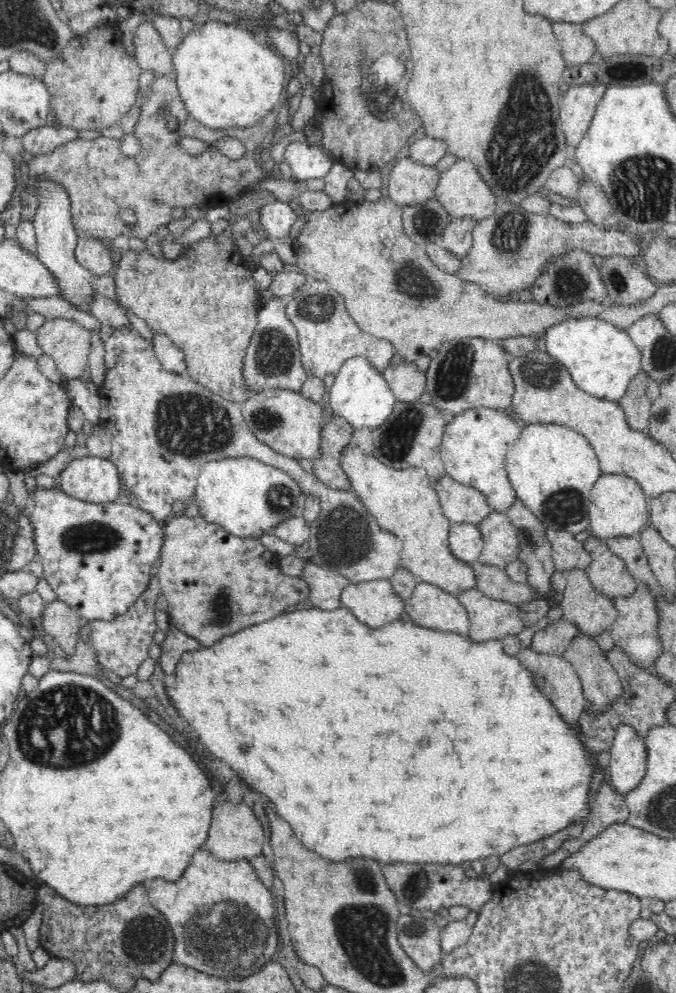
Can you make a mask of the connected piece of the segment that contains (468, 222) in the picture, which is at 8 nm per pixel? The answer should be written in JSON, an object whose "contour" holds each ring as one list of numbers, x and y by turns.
{"contour":[[470,217,452,219,448,226,442,230,439,242,444,249,448,249,459,259,468,255,472,248,472,228,476,220]]}

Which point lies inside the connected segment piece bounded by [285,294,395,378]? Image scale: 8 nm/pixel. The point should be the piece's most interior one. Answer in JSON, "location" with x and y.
{"location":[328,336]}

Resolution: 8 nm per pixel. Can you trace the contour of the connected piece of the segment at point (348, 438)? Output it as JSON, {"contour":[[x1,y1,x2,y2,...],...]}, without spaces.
{"contour":[[328,417,320,432,321,456,315,459,313,476,329,488,349,491,349,477,341,466,343,451,352,443,354,427,346,419]]}

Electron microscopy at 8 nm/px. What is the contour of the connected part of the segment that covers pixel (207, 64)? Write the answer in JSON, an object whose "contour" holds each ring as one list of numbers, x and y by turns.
{"contour":[[198,23,182,43,171,51,172,77,184,101,187,112,199,123,210,128,244,128,255,126,282,101,286,86,286,62,275,50,262,44,255,34,236,23]]}

